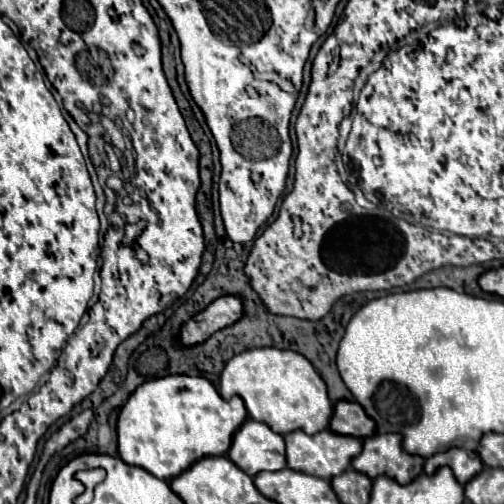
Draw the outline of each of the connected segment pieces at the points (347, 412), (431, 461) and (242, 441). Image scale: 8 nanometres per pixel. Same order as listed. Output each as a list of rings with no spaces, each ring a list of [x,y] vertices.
[[[339,401],[333,409],[329,429],[341,435],[365,439],[375,433],[375,421],[369,419],[361,405],[357,405],[355,401]]]
[[[453,447],[445,453],[437,453],[433,457],[429,457],[425,461],[425,473],[427,475],[433,475],[439,467],[451,467],[453,469],[453,475],[457,477],[457,481],[461,481],[461,485],[465,485],[465,481],[469,481],[473,475],[477,475],[483,467],[483,461],[473,453],[473,451],[467,451],[467,449],[461,449],[461,447]]]
[[[251,417],[235,433],[227,457],[251,477],[259,471],[279,471],[287,465],[283,437]]]

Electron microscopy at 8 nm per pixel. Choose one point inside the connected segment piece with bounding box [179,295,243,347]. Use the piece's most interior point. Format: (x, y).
(226, 310)

